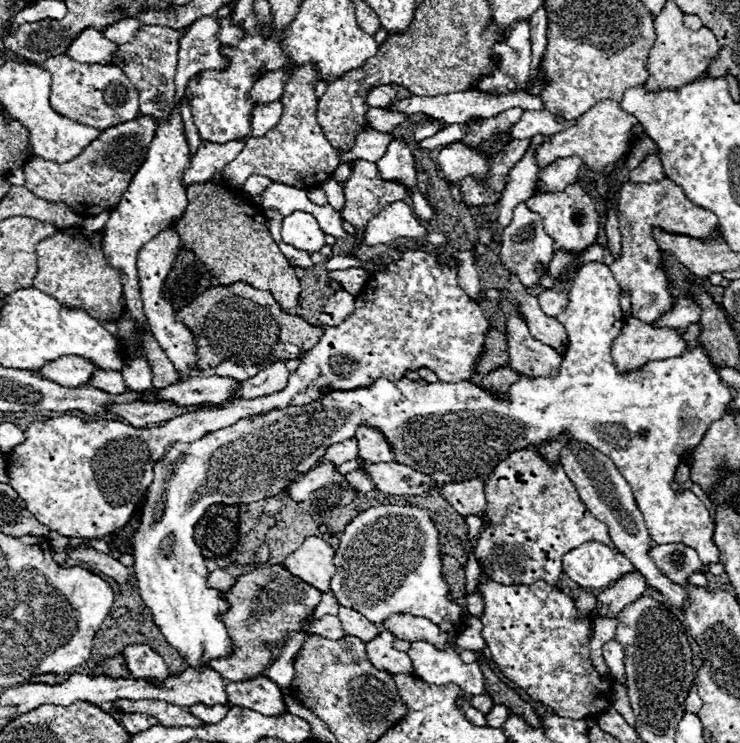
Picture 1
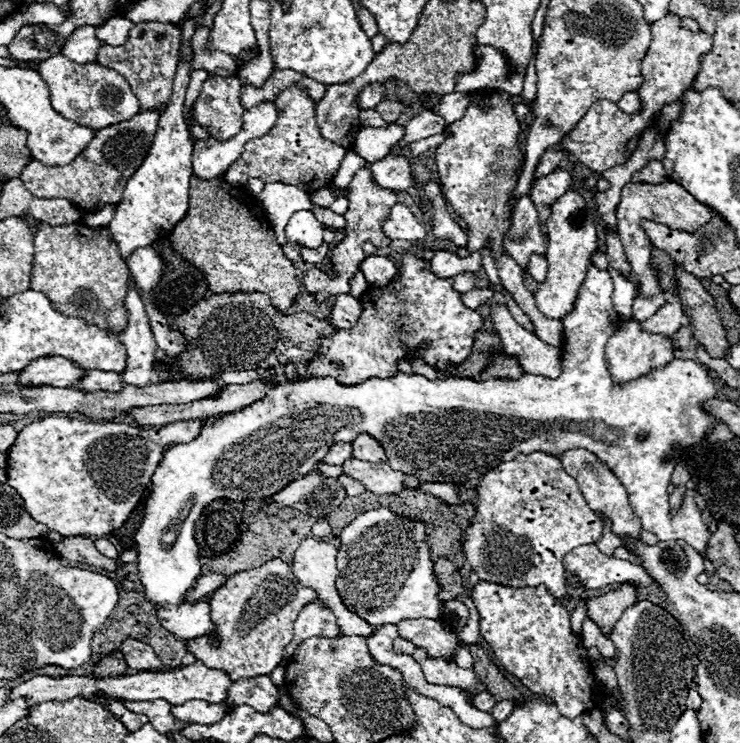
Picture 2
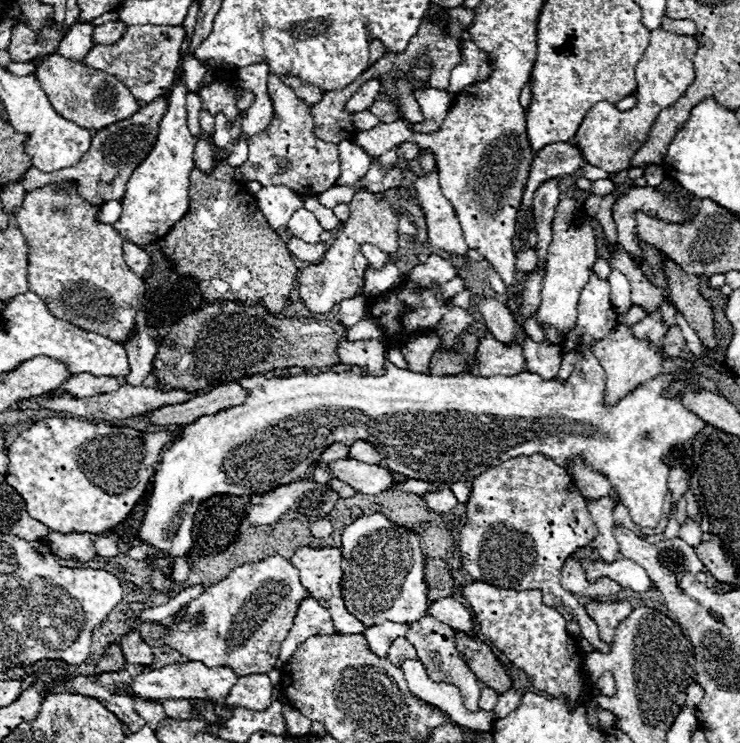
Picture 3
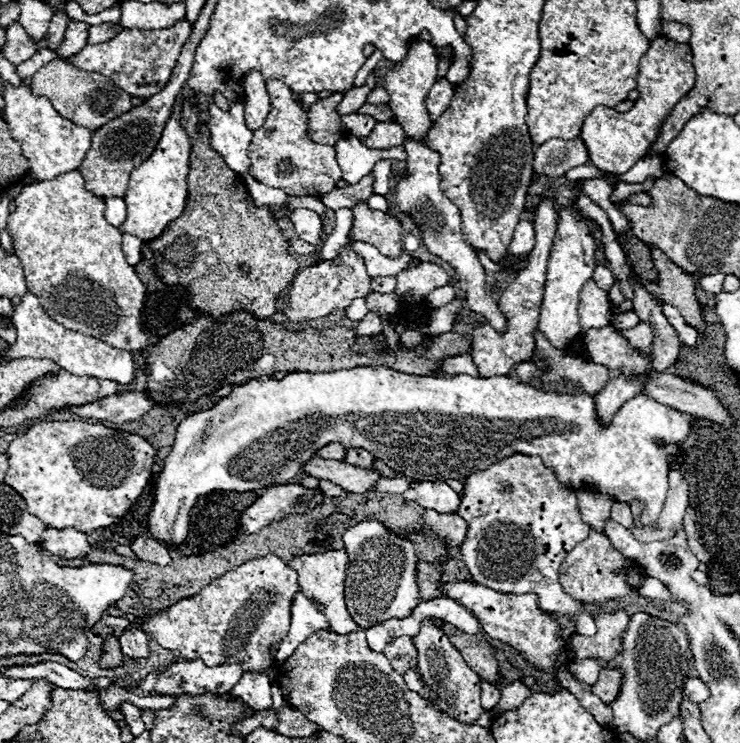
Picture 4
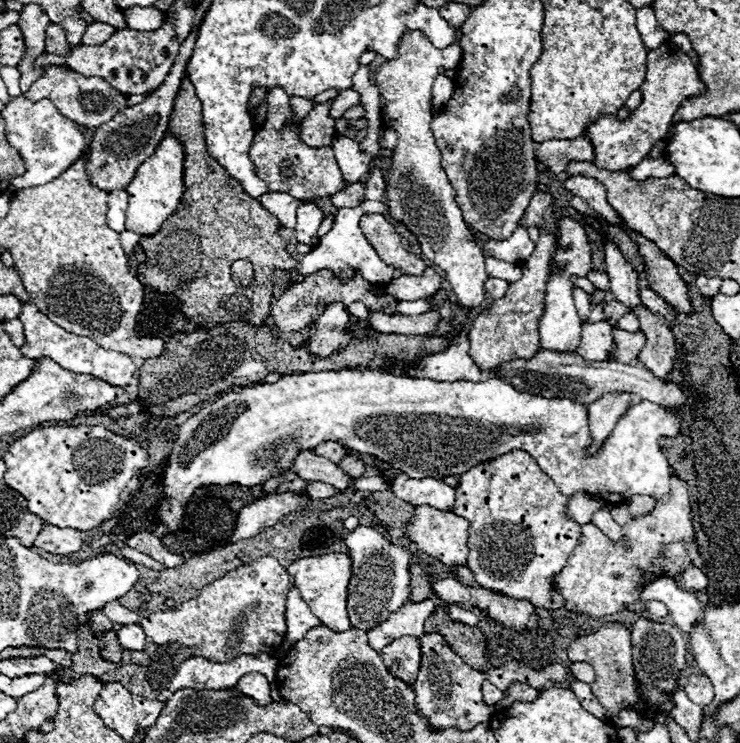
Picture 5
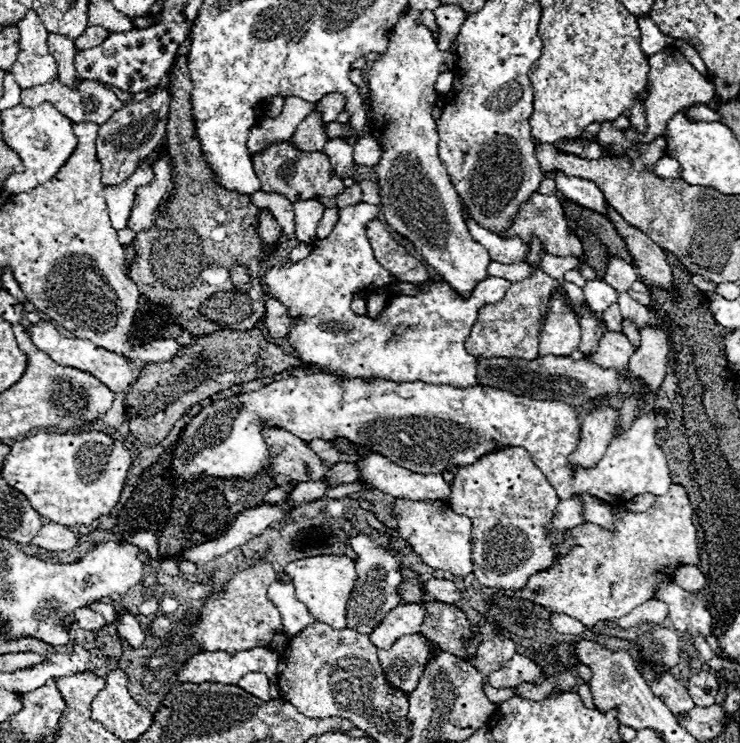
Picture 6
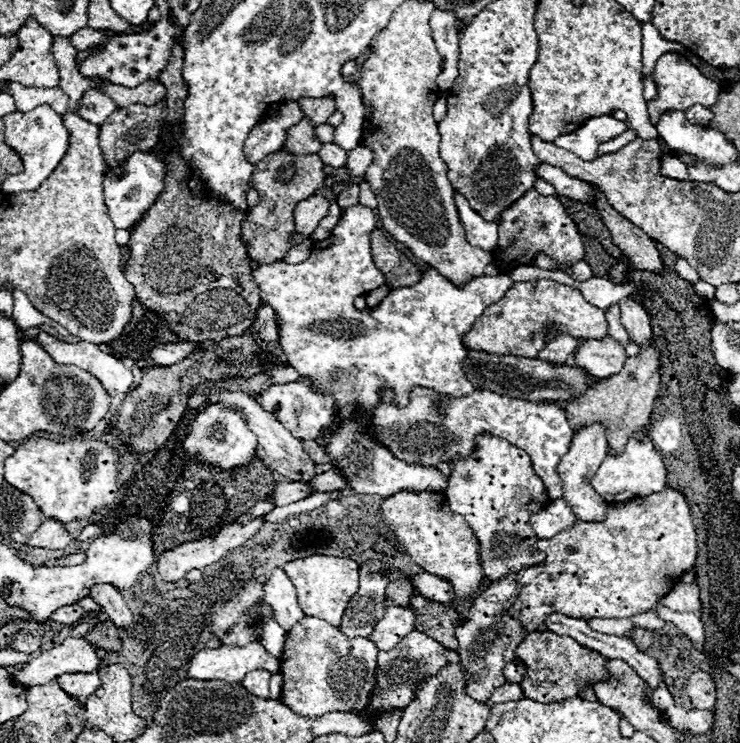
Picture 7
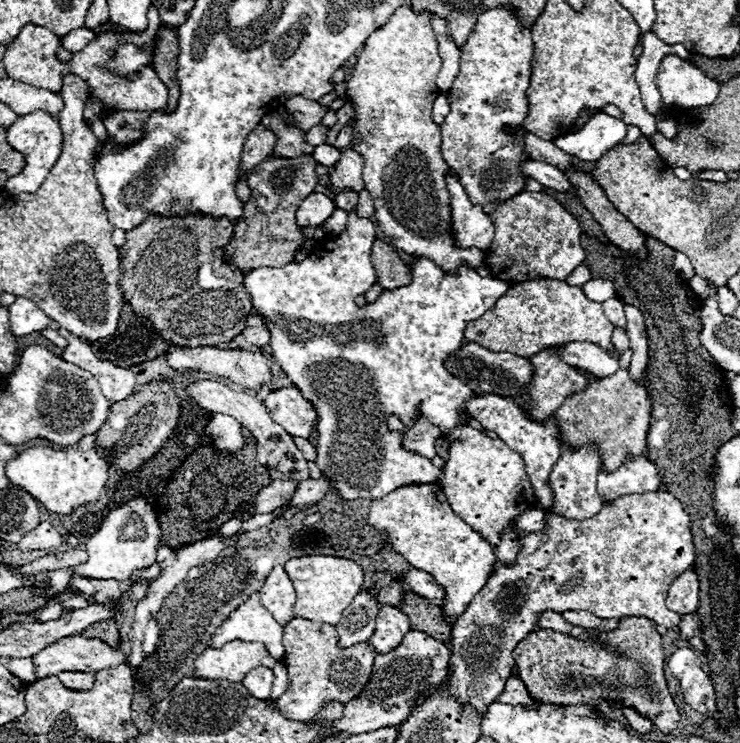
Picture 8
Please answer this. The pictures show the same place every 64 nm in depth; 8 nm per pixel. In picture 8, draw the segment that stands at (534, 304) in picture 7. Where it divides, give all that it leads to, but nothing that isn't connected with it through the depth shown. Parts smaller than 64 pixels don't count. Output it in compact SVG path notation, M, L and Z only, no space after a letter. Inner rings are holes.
M536 280L534 284L512 286L496 308L486 316L470 322L464 332L466 342L476 342L494 352L510 352L522 358L532 358L548 346L568 342L592 342L604 352L622 354L612 344L612 324L602 312L600 302L592 302L584 296L582 288L558 284L554 280Z

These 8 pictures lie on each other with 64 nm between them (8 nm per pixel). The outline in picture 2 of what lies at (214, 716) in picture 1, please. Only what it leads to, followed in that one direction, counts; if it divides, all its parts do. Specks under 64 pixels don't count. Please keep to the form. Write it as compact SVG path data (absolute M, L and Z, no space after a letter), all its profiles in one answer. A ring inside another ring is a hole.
M188 700L186 704L172 706L170 712L178 720L188 720L196 724L216 724L228 712L226 704L206 704L204 700Z

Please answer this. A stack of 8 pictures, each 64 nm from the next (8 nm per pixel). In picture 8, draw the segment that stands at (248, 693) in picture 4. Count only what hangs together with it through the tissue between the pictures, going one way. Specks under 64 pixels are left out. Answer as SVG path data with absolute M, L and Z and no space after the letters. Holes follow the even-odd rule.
M254 668L242 680L242 684L248 688L248 692L254 698L260 698L260 700L268 700L270 698L272 682L274 682L274 674L272 674L270 668Z

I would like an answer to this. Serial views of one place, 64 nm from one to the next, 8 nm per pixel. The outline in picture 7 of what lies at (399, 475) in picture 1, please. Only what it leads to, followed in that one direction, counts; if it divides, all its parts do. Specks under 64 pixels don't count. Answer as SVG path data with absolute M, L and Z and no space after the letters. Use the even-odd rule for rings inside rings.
M218 386L206 388L206 396L208 396L208 404L222 404L224 408L234 408L234 410L242 412L244 422L258 436L258 456L268 470L278 472L278 474L282 474L294 482L306 482L306 480L312 480L316 476L314 474L314 462L304 452L300 440L294 438L278 420L274 420L272 414L266 412L254 396L250 396L246 392L228 392L228 390L222 390Z

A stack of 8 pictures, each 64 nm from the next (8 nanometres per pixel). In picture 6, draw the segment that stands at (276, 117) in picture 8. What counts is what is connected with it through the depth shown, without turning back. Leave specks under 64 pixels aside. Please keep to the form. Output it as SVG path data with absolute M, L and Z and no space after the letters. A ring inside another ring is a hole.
M310 112L302 120L302 124L298 124L296 132L292 134L292 144L298 150L306 150L306 152L318 152L318 150L322 150L324 144L328 142L326 134L324 134L324 124L326 122L322 122L316 112Z

